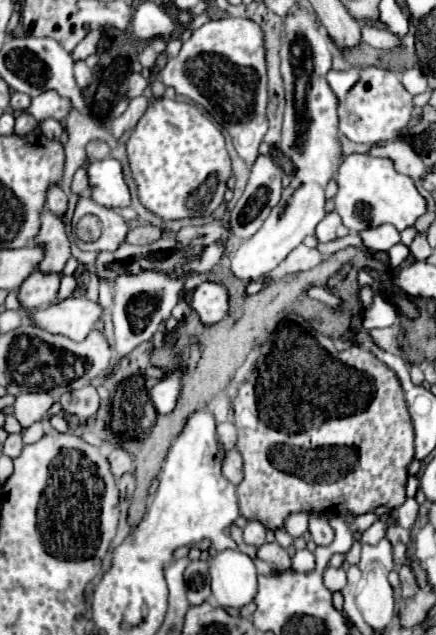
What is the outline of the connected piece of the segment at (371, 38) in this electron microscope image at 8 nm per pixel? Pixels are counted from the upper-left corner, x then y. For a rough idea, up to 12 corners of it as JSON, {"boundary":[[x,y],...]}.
{"boundary":[[361,28],[361,38],[373,48],[395,48],[395,36],[383,28]]}

